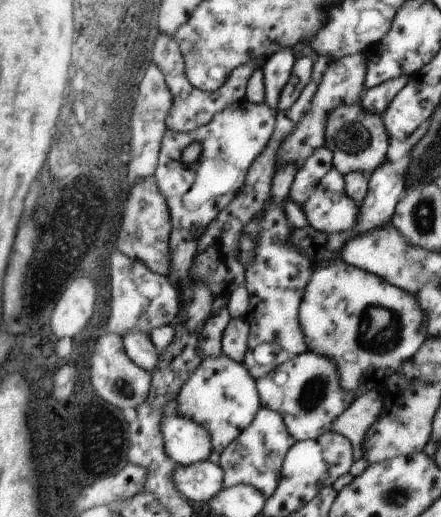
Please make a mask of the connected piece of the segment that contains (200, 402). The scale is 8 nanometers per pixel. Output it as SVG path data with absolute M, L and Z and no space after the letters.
M222 354L218 358L206 358L198 364L198 368L180 388L176 402L180 418L192 418L192 422L208 428L212 436L212 452L218 454L222 454L222 450L240 436L240 432L252 422L254 414L262 408L256 380L242 364Z

